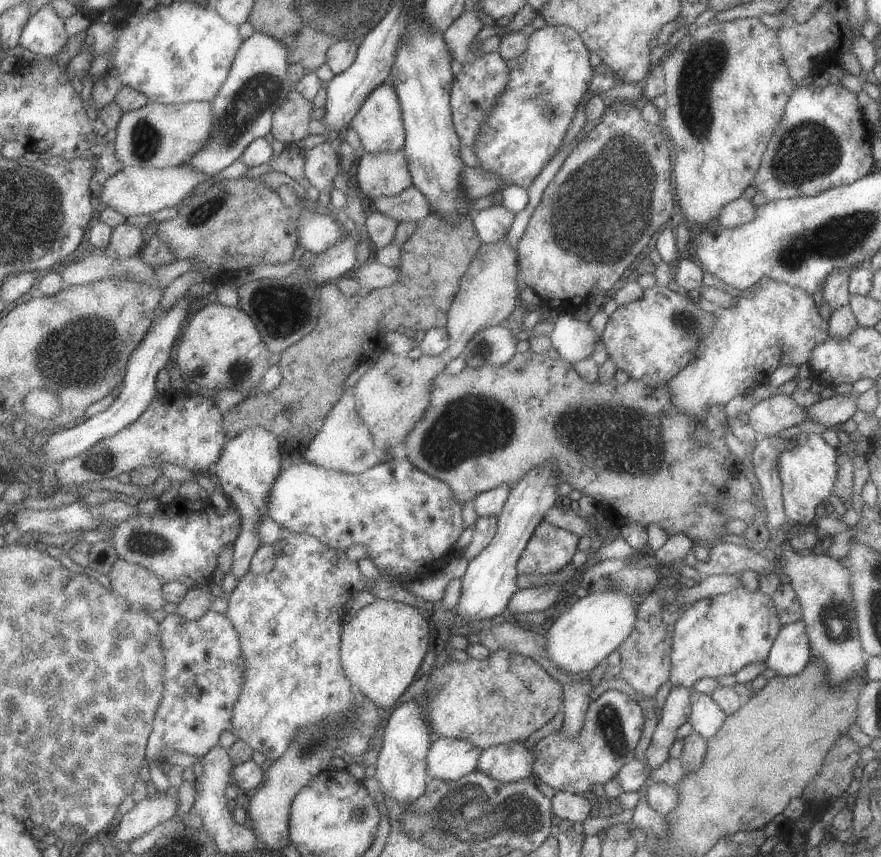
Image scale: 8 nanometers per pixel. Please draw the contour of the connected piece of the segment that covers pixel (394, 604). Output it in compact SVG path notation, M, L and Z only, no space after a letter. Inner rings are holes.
M377 599L345 623L342 660L346 674L350 676L354 686L364 690L364 694L370 696L378 706L382 708L394 706L404 696L404 692L408 692L410 686L413 686L426 660L432 646L430 634L432 634L432 626L417 607L396 600Z

